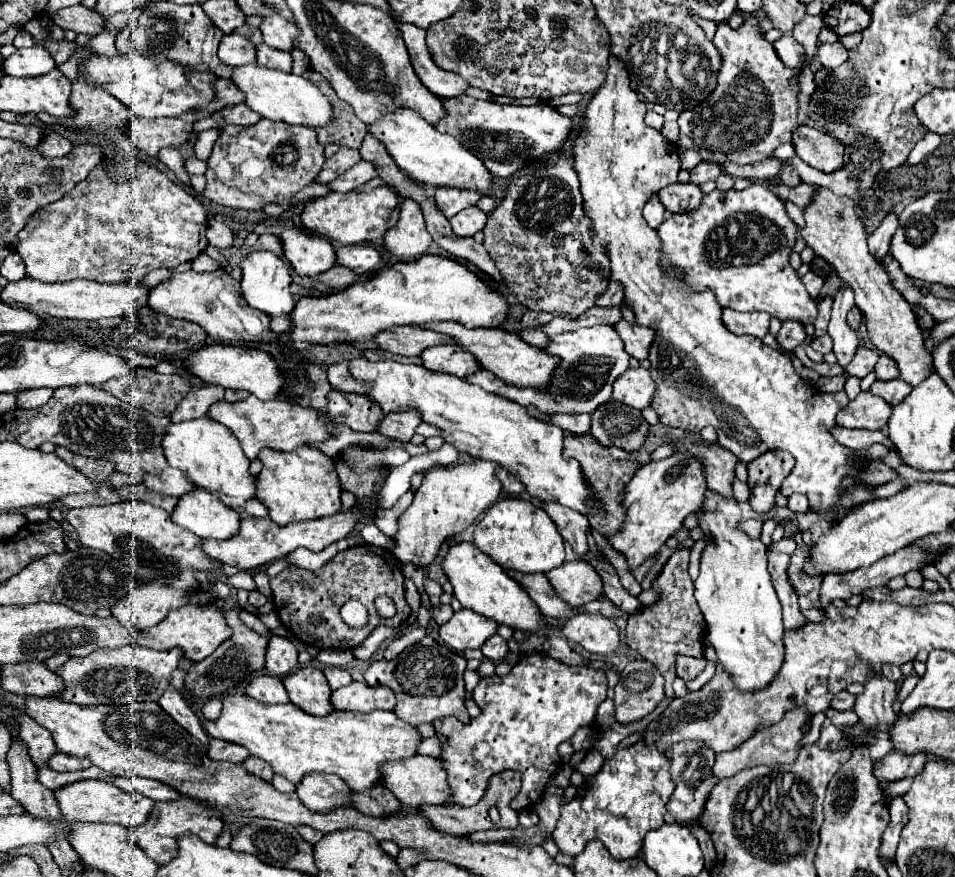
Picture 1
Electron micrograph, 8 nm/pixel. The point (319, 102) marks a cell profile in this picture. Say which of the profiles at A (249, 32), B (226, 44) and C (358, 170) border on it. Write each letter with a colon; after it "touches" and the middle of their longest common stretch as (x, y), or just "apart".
A: apart
B: touches (244, 64)
C: apart

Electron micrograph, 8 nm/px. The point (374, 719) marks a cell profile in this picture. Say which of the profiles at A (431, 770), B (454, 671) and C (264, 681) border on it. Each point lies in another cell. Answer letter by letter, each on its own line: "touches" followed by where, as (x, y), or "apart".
A: touches (391, 760)
B: touches (402, 720)
C: touches (263, 701)

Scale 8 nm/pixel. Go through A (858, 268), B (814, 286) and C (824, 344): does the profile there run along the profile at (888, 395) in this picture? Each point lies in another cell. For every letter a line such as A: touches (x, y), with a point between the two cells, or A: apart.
A: touches (905, 382)
B: apart
C: apart

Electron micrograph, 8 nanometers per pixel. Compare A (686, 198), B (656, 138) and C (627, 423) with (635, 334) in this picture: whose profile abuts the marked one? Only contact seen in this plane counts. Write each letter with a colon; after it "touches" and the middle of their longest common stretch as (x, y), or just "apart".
A: apart
B: touches (651, 339)
C: apart

